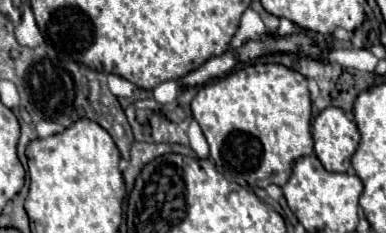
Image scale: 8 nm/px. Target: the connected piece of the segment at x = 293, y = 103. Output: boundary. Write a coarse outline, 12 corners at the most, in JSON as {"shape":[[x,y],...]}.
{"shape":[[253,64],[191,102],[215,168],[283,186],[313,152],[307,78]]}

